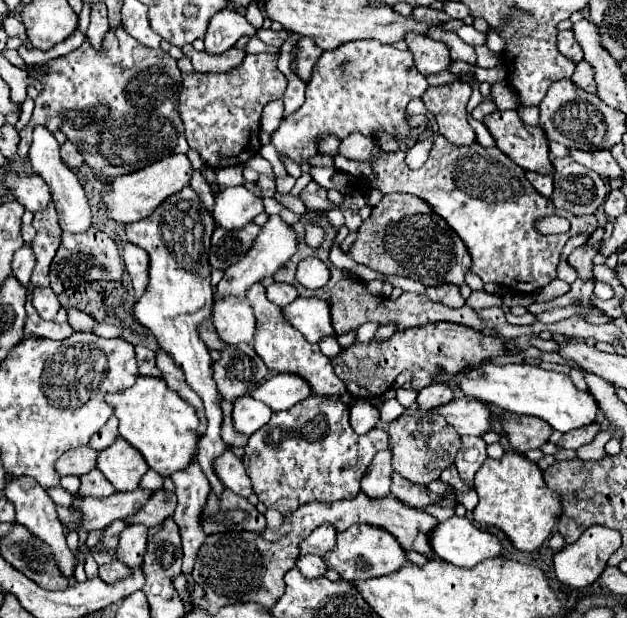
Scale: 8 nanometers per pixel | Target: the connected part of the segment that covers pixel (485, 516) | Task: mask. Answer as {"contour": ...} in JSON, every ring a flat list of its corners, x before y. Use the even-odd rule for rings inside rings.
{"contour":[[506,451,502,459,486,459,476,471,474,489,480,497,472,511,474,521,500,529,518,551,530,553,538,549,550,537,562,513,560,499,546,487,538,465,516,451]]}

